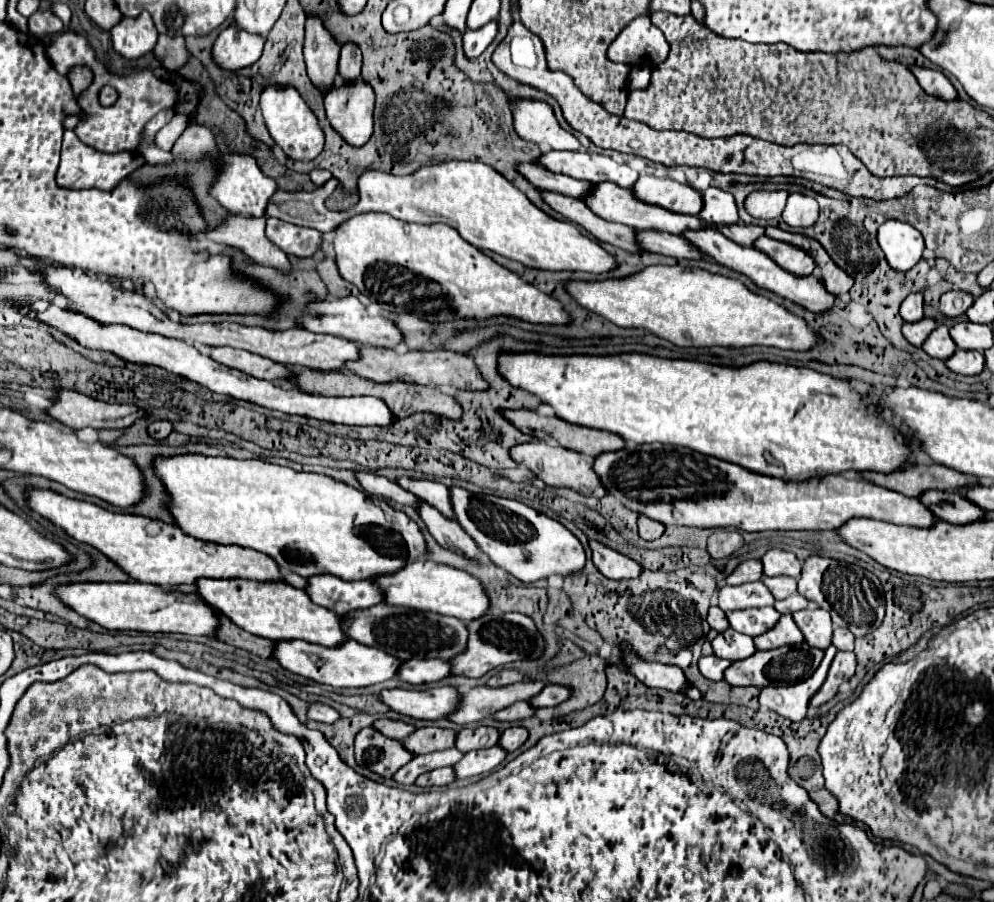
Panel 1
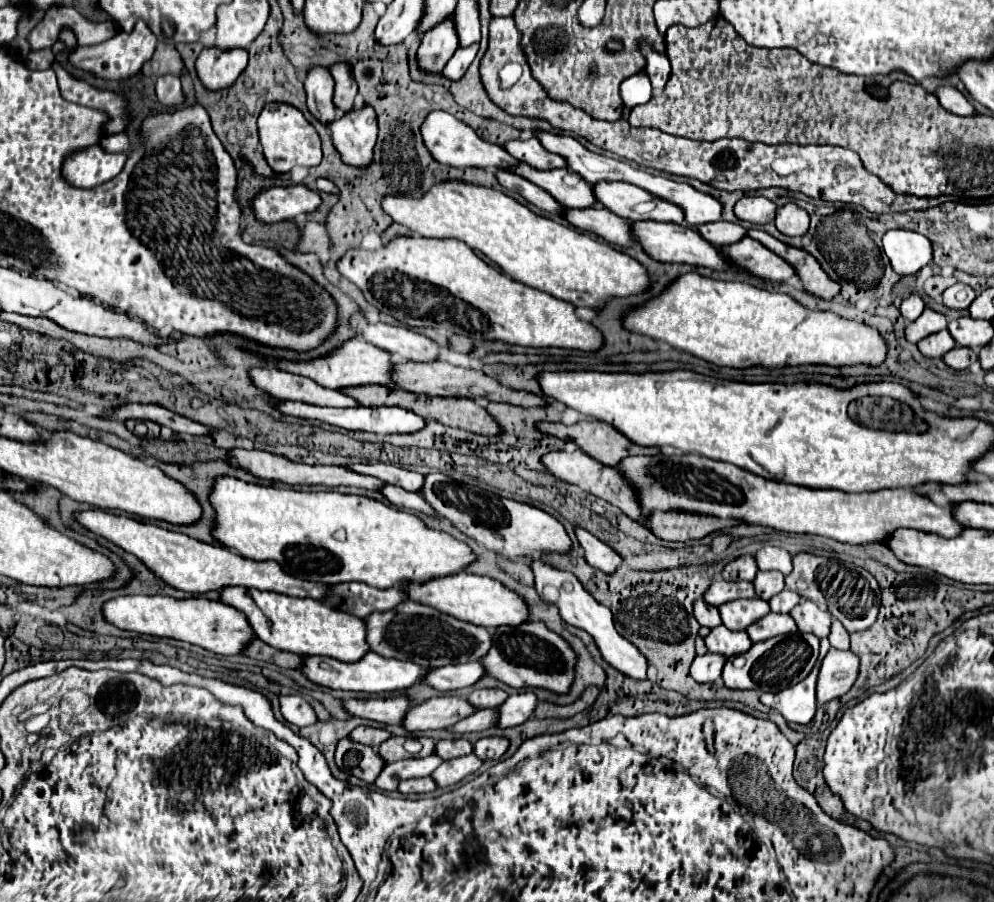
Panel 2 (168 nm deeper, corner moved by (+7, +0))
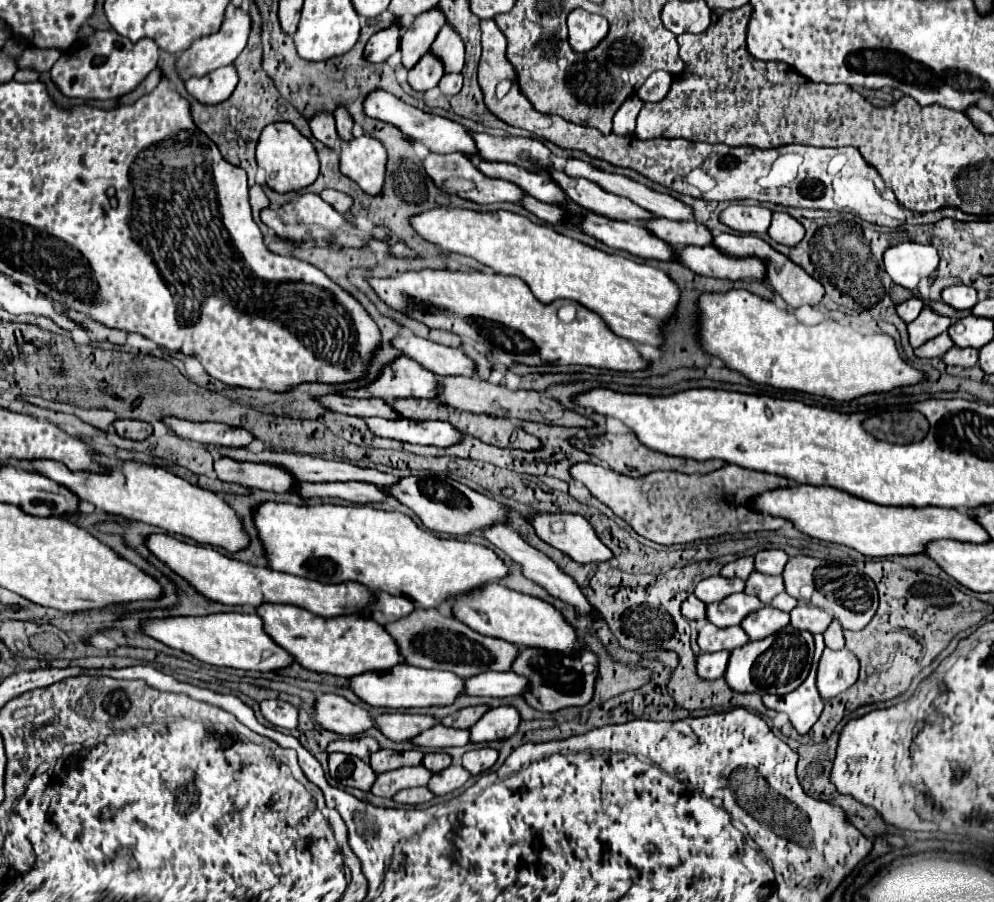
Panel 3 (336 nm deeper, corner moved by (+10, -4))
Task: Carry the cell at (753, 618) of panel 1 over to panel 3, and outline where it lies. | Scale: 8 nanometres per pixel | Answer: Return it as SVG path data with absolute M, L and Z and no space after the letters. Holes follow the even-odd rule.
M735 593L719 603L707 605L707 621L711 621L717 627L733 627L741 625L741 621L761 609L763 603L757 597L751 597L747 593Z

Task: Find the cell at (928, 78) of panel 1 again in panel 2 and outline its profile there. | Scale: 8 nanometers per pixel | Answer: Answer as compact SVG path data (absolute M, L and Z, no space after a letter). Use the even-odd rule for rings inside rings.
M938 87L936 89L938 93L938 99L940 99L940 103L942 103L942 107L944 109L948 109L950 113L954 113L954 115L966 115L966 117L970 117L970 115L976 115L976 109L968 103L968 99L958 91L958 89L954 89L954 87Z

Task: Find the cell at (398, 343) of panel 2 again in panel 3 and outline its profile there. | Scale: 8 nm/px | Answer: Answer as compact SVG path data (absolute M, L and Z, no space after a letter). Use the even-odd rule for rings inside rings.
M417 335L395 337L391 345L403 353L405 357L421 363L427 371L435 371L435 375L467 375L475 373L475 363L455 347L447 347Z

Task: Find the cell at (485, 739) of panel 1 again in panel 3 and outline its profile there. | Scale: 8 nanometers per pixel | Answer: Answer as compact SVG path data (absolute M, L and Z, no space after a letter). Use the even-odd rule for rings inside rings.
M435 751L435 753L425 753L423 757L423 765L431 771L431 773L437 773L445 767L451 765L451 755L443 753L443 751Z

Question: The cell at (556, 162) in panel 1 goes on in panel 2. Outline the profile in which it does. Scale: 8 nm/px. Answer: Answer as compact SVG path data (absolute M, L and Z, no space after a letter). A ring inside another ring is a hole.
M530 137L530 139L514 139L504 143L504 149L518 161L528 163L536 169L558 169L564 167L564 159L560 159L560 155L552 155L550 151L546 151L540 143L540 139Z

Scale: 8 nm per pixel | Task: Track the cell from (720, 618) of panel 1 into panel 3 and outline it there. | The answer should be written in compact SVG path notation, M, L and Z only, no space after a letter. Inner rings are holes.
M689 595L683 605L681 605L681 613L685 619L689 621L705 621L705 605L695 597L695 595Z

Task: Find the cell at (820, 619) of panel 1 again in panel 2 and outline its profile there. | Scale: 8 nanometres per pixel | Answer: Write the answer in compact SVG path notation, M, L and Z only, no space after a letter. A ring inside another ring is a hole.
M802 599L792 611L790 611L792 619L796 621L798 629L802 633L814 633L816 637L828 637L830 633L830 623L832 623L832 615L818 607L816 603L808 601L808 599Z

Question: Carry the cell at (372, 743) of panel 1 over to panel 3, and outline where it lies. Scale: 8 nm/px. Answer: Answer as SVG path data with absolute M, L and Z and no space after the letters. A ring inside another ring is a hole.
M345 753L329 755L329 773L343 787L357 787L361 791L369 791L371 783L377 777L377 773L371 769L369 763Z

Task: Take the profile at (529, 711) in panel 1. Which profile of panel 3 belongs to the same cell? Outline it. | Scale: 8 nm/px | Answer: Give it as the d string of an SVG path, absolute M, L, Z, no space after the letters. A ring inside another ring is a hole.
M435 725L421 735L417 735L413 745L419 747L451 747L451 745L467 745L469 743L469 729L453 729L445 725Z

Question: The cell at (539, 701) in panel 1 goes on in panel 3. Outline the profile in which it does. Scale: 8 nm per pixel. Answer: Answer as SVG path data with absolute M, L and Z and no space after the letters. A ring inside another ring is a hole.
M503 705L489 709L473 727L471 727L471 741L497 741L511 737L521 723L521 715L515 707Z

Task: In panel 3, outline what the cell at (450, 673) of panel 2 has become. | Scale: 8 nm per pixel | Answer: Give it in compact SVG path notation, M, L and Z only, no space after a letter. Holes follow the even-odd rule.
M485 671L485 675L475 675L473 679L465 679L467 695L481 697L507 697L507 695L523 695L527 689L527 679L519 677L511 671Z

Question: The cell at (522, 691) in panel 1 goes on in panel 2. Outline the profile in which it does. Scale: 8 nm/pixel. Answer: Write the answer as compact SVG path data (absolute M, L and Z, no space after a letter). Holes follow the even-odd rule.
M432 697L410 711L406 711L402 727L408 733L414 731L428 731L428 729L448 729L452 723L458 723L460 719L472 715L472 707L468 707L466 699L462 697Z

